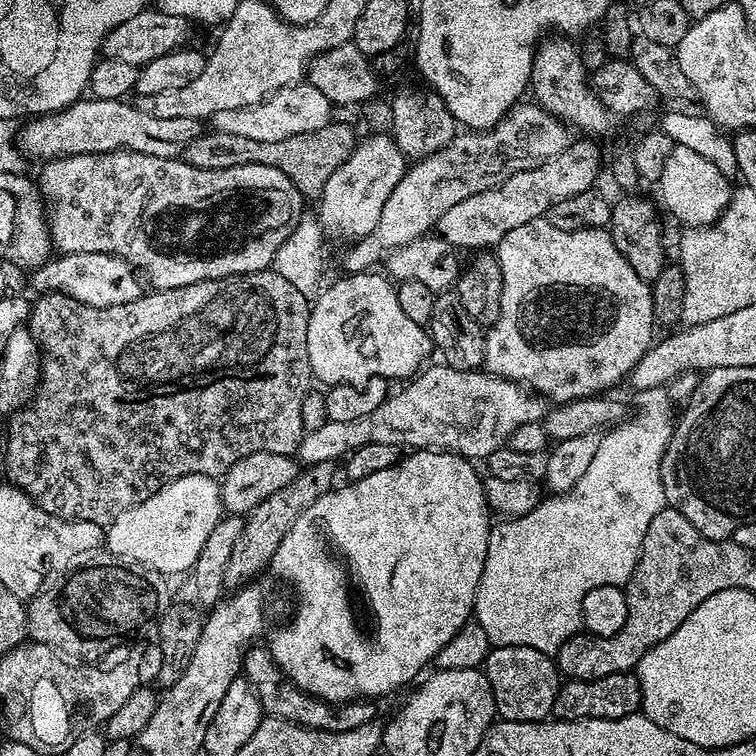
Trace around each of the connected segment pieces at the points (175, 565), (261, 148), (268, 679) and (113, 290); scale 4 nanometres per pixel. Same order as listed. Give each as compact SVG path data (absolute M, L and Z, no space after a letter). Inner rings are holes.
M188 474L158 490L158 494L146 498L146 502L138 502L138 506L118 514L114 523L107 525L106 548L114 556L136 560L155 572L187 573L194 568L206 538L209 538L211 530L221 519L217 477ZM180 500L184 500L181 506Z
M333 120L320 130L269 142L253 141L240 137L239 134L214 130L214 166L223 166L224 169L248 164L270 166L286 174L303 197L316 198L321 195L332 173L351 156L357 143L358 136L355 136L346 123L339 120Z
M261 646L249 648L244 656L241 668L243 677L250 681L258 694L260 705L265 715L282 718L310 729L326 730L328 733L342 733L345 730L354 730L358 726L375 721L376 708L371 701L352 701L348 705L330 705L318 700L302 691L295 683L288 679L280 667L274 663L271 651Z
M98 251L63 253L31 273L35 293L66 293L68 297L92 306L118 306L136 301L143 295L144 288L143 285L140 286L135 275L137 276L137 273L132 265L120 256L102 254Z

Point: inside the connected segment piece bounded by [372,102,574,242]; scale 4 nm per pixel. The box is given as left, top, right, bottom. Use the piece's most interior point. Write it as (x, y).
(475, 160)

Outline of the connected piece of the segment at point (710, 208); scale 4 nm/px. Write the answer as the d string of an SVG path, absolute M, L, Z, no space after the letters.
M677 144L670 150L669 157L666 158L666 164L662 167L662 174L658 181L660 188L660 200L668 207L668 212L676 220L681 220L681 225L710 225L727 210L731 202L731 196L734 184L729 177L726 177L714 166L707 158L702 158L695 150L687 149L686 146Z

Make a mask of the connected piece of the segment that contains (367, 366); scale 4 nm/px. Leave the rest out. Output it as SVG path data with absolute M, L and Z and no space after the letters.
M376 270L354 272L342 276L341 280L334 281L328 289L325 287L323 291L316 296L308 314L308 325L306 326L306 351L310 353L310 366L312 367L313 377L315 377L317 381L321 380L321 382L324 383L324 386L331 386L333 384L359 384L360 381L369 380L375 376L381 376L383 380L389 382L395 382L395 380L404 382L409 378L416 376L417 373L425 367L426 361L424 361L424 359L430 354L433 355L434 345L427 327L425 327L423 323L419 324L419 322L404 309L404 304L400 301L399 294L396 293L397 285L393 283L387 275L381 274Z

